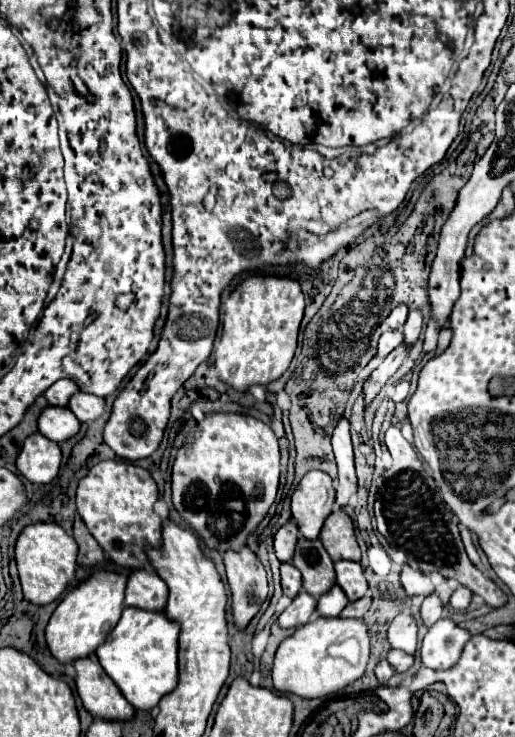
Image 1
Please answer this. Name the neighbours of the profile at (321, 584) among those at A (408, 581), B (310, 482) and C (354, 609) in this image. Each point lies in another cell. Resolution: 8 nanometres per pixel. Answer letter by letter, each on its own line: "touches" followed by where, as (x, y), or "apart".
A: apart
B: touches (307, 538)
C: apart

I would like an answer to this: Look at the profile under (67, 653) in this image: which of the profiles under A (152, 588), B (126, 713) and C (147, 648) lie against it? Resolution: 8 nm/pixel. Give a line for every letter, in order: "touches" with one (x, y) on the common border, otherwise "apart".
A: touches (124, 592)
B: touches (84, 657)
C: touches (111, 630)

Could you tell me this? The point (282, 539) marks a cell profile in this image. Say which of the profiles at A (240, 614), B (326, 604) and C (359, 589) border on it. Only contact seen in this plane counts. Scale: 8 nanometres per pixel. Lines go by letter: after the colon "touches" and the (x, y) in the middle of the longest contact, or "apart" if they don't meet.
A: apart
B: apart
C: apart

